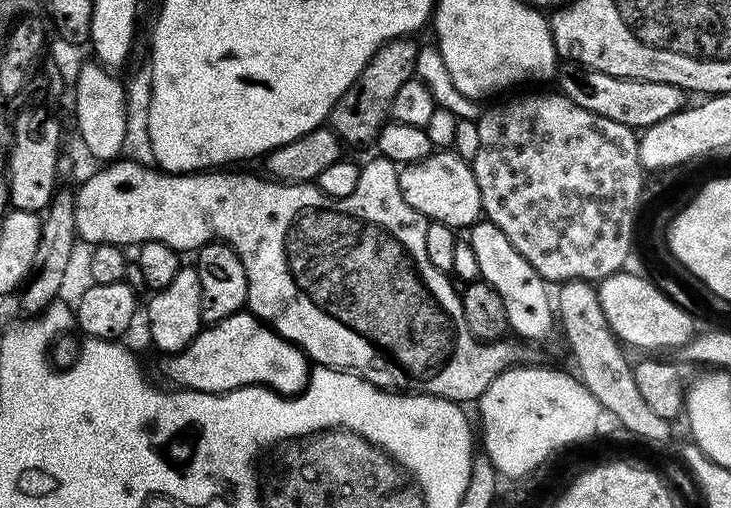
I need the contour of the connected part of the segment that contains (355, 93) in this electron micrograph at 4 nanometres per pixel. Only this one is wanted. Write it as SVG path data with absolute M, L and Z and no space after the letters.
M415 39L387 40L370 58L370 62L366 62L366 66L360 71L358 78L354 78L354 82L341 94L338 102L334 102L327 123L335 132L336 137L345 145L371 145L378 138L382 126L388 123L390 105L394 103L398 89L405 82L414 79L416 74L416 59L420 48L412 40Z

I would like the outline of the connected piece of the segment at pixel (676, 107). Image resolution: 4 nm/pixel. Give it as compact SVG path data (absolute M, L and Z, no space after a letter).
M564 66L559 69L559 91L570 97L582 110L590 110L602 118L610 118L610 122L622 122L622 126L633 130L643 130L662 122L662 118L670 118L670 114L679 112L685 107L685 89L674 86L670 82L646 82L630 78L614 78L610 74L596 72L592 68Z

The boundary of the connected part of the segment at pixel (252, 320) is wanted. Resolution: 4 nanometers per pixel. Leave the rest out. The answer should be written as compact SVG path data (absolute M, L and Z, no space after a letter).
M245 310L236 312L217 324L201 327L200 332L182 351L169 355L168 376L173 385L193 392L233 392L236 388L263 386L282 396L296 396L304 391L310 375L310 361L303 350L296 344L280 337L273 328L269 328L263 320Z

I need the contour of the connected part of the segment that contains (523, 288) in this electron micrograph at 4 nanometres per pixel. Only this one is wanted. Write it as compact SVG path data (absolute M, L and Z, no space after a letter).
M486 218L477 220L467 229L466 239L478 262L479 279L494 286L494 290L498 290L498 298L502 298L509 329L513 333L516 331L521 341L546 339L552 332L552 324L554 328L554 300L549 285L538 274L538 270L534 270L534 266L530 266L530 262L526 262L518 250L514 250L510 238L506 238L506 234L502 234L502 230L498 230L498 226Z

